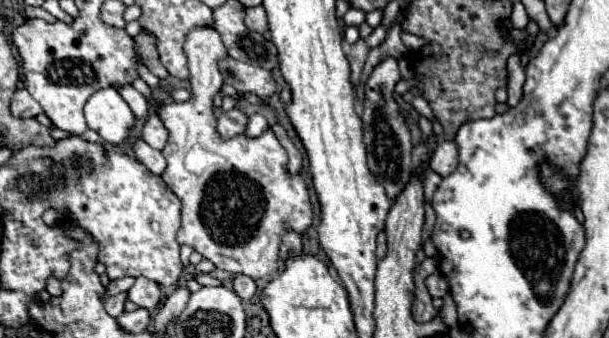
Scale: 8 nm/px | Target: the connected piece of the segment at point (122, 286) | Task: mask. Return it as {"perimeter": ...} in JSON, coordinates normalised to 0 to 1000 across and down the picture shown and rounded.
{"perimeter":[[[207,817],[207,822],[197,822],[197,828],[184,828],[177,840],[177,864],[171,882],[177,882],[181,870],[194,870],[194,864],[207,864],[213,846],[220,840],[220,822],[217,817]]]}

